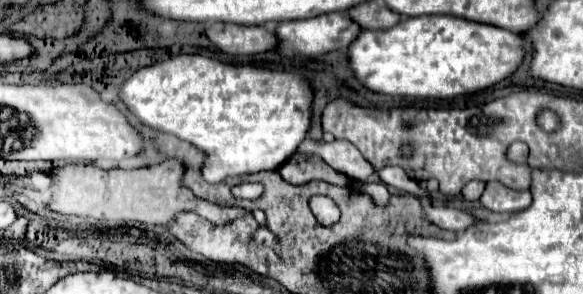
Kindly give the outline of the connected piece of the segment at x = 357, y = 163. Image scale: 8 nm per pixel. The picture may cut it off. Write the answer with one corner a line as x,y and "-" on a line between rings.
310,138
304,139
302,145
298,147
300,155
308,157
320,157
326,165
332,169
348,175
350,179
366,181
370,175
374,175
374,167
368,165
368,161
362,157
362,153
348,141
312,141

